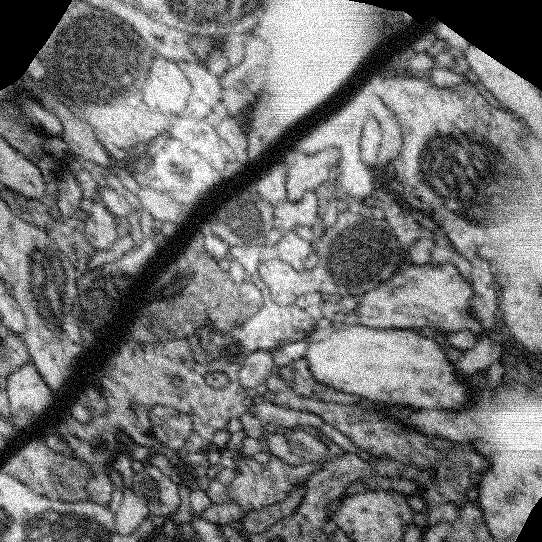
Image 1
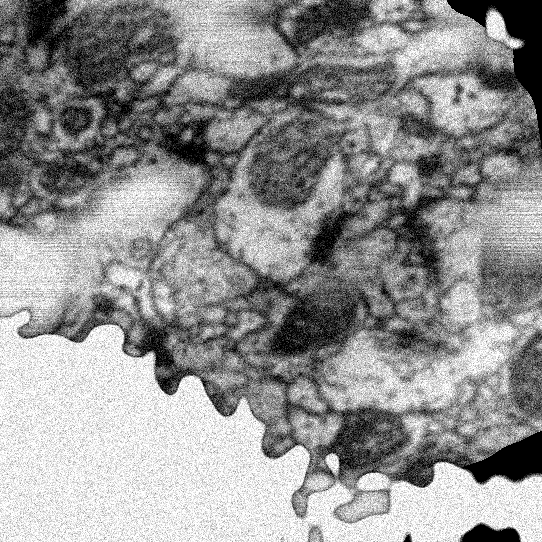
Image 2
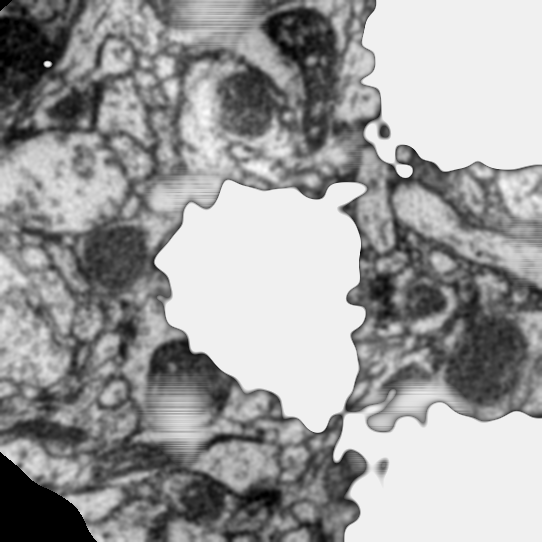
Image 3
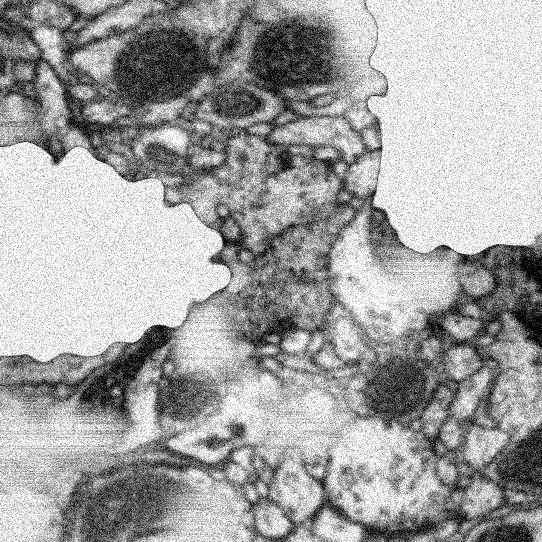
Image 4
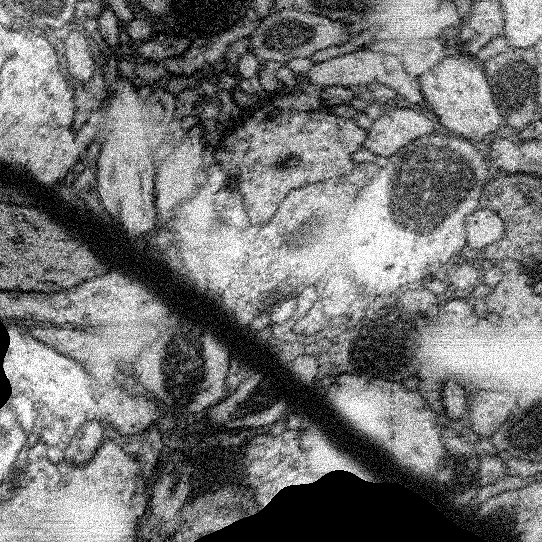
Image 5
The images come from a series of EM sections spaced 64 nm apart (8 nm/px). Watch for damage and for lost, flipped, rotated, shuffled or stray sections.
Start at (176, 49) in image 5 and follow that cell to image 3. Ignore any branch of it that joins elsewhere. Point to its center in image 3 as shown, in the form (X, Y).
(492, 286)

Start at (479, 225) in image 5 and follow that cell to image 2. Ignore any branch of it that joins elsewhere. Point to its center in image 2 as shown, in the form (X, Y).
(359, 166)

